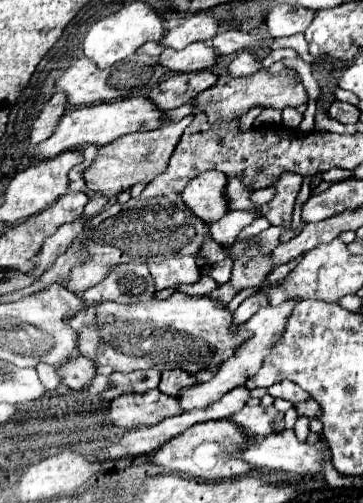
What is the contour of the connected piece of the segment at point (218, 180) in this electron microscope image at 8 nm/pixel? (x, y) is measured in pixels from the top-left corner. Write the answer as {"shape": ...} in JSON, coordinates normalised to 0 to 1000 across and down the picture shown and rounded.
{"shape":[[[592,336],[548,344],[548,352],[532,352],[515,372],[504,376],[499,392],[521,419],[548,431],[565,443],[603,439],[631,416],[620,396],[620,364],[625,352]]]}

